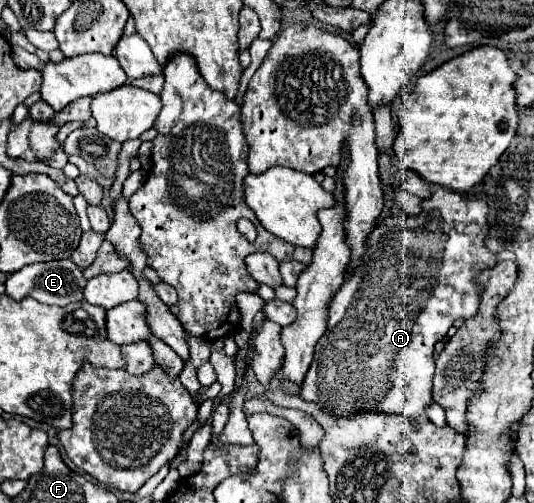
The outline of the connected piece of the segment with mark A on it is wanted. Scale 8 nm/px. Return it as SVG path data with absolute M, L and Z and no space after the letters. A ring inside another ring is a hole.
M437 188L429 200L423 200L423 212L419 216L389 216L379 222L369 236L369 252L363 256L363 264L347 276L329 306L327 332L315 346L315 358L305 374L301 398L315 402L325 412L337 416L349 416L363 410L395 412L405 416L425 414L433 402L433 346L447 336L447 330L457 318L471 318L477 312L481 288L473 282L473 276L495 266L495 254L491 254L483 244L489 230L485 216L485 196L463 198L445 188ZM397 236L415 236L405 244L407 248L403 248L401 254L397 254Z

